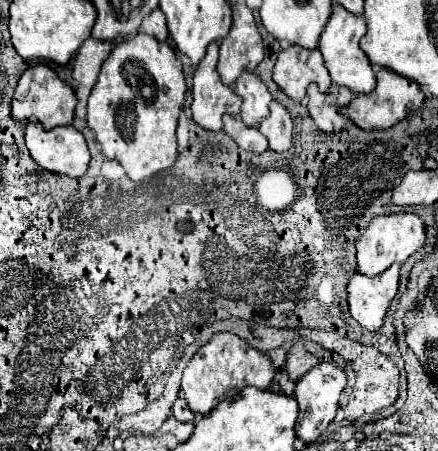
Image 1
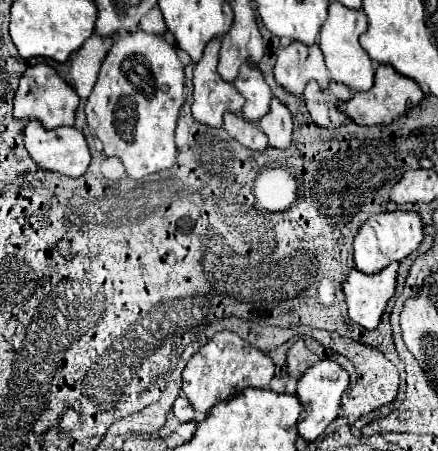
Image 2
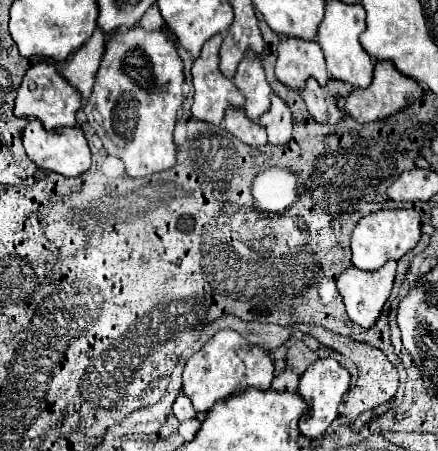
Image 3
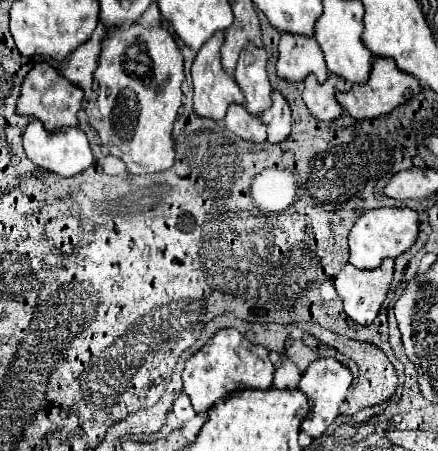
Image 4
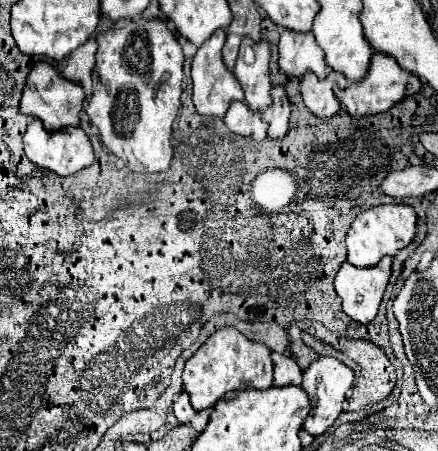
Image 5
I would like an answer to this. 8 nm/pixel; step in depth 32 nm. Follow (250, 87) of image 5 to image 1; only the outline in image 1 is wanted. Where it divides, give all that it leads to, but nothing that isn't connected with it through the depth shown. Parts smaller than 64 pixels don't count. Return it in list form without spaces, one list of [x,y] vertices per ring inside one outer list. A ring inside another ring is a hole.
[[[244,72],[236,82],[236,94],[242,98],[242,112],[240,118],[246,126],[256,128],[264,116],[268,116],[270,106],[270,92],[262,84],[256,72]]]

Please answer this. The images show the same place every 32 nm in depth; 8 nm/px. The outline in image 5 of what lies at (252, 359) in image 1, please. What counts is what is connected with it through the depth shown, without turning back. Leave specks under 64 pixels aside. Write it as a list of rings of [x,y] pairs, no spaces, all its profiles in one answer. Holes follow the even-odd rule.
[[[226,326],[216,330],[206,344],[198,348],[198,352],[186,360],[184,366],[184,392],[190,396],[194,410],[212,408],[226,392],[256,388],[266,390],[272,386],[272,358],[270,350],[262,342],[252,342],[242,336],[236,328]]]

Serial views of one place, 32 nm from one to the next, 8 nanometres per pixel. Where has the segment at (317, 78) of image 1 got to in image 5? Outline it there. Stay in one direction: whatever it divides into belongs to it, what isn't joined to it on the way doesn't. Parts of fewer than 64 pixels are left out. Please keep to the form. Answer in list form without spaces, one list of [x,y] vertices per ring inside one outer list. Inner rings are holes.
[[[282,30],[278,52],[280,52],[278,70],[288,78],[302,78],[306,72],[314,72],[320,80],[326,78],[324,52],[320,52],[312,32],[300,34]]]

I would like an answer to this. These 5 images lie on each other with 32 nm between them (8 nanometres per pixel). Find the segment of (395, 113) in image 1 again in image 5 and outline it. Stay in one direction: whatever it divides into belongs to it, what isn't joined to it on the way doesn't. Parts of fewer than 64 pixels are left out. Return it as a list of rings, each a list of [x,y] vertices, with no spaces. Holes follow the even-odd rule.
[[[374,54],[370,70],[366,74],[366,78],[362,82],[354,82],[350,88],[340,90],[336,88],[336,98],[340,100],[340,104],[344,106],[344,110],[350,116],[362,118],[362,116],[372,116],[372,114],[382,114],[388,112],[392,106],[396,106],[400,100],[416,94],[420,90],[420,80],[416,76],[412,76],[410,72],[404,72],[404,68],[398,68],[396,60],[392,60],[392,56],[380,56]]]

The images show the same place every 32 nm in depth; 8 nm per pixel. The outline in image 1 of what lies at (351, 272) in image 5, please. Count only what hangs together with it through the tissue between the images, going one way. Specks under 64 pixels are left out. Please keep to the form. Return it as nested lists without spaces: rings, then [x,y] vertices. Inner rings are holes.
[[[392,264],[386,272],[380,276],[364,276],[364,274],[354,274],[350,284],[348,284],[348,304],[350,304],[350,314],[352,318],[364,326],[370,332],[378,332],[384,324],[384,316],[390,308],[390,302],[398,294],[398,284],[400,284],[400,264]]]

